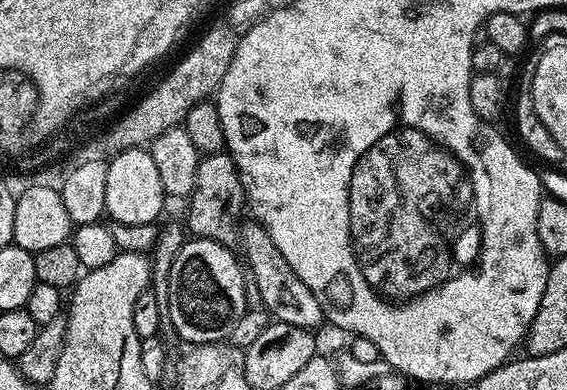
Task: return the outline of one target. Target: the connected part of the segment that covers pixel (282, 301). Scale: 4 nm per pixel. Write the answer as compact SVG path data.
M247 220L240 225L238 231L239 248L243 250L243 260L247 267L248 275L255 278L255 286L259 286L259 298L261 308L268 312L274 321L299 326L300 328L316 329L317 323L322 323L323 313L315 294L307 290L303 278L291 270L287 260L280 253L279 248L267 234L262 224L256 221Z

